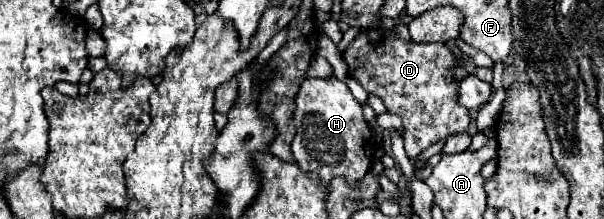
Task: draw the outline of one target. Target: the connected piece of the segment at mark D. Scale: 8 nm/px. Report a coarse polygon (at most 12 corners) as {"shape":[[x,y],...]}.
{"shape":[[362,29],[348,75],[404,121],[414,161],[462,133],[458,65],[444,43]]}

